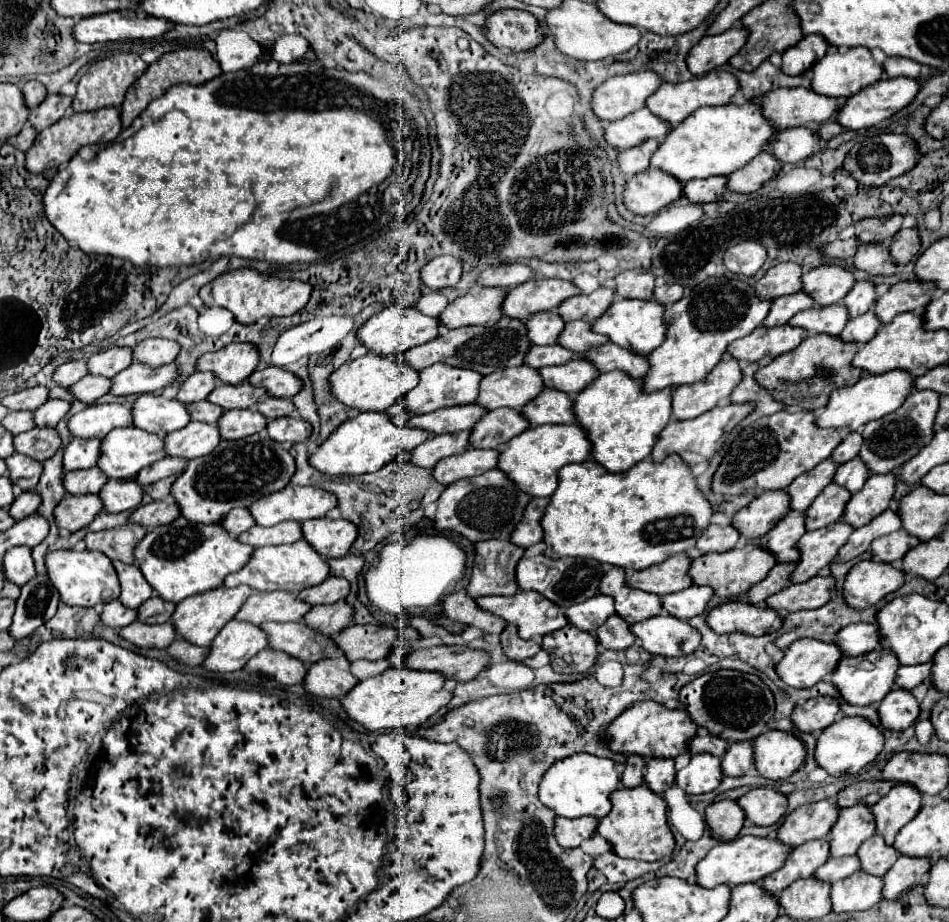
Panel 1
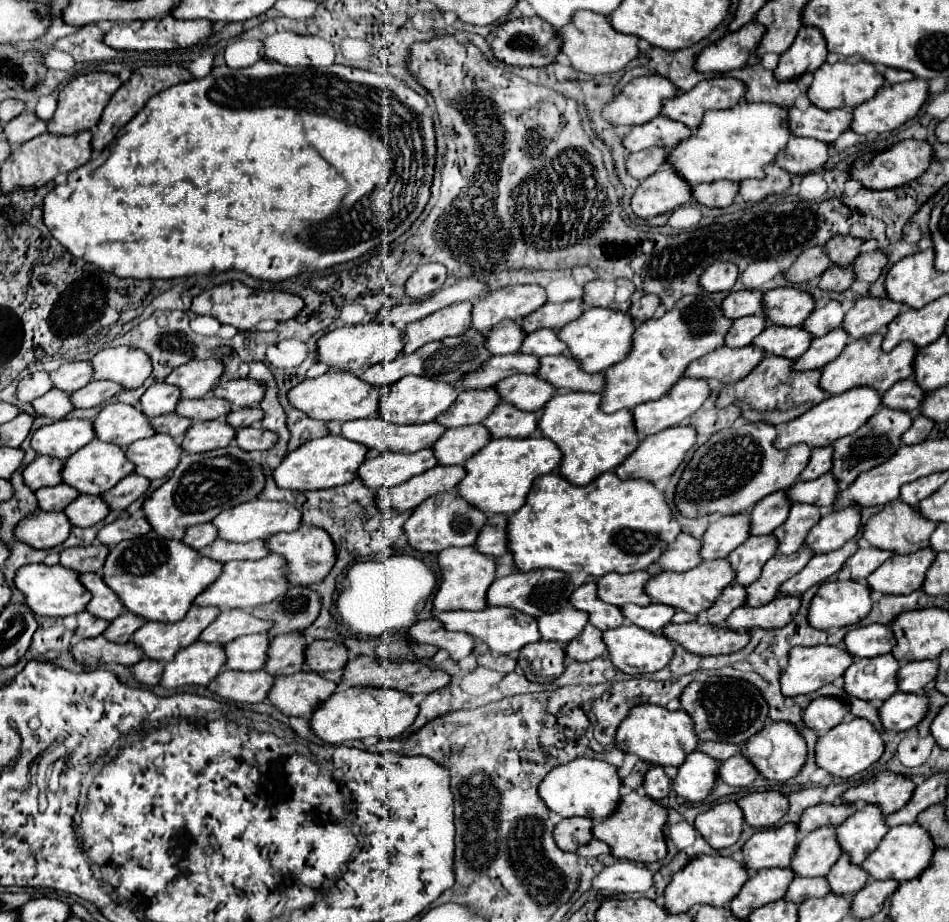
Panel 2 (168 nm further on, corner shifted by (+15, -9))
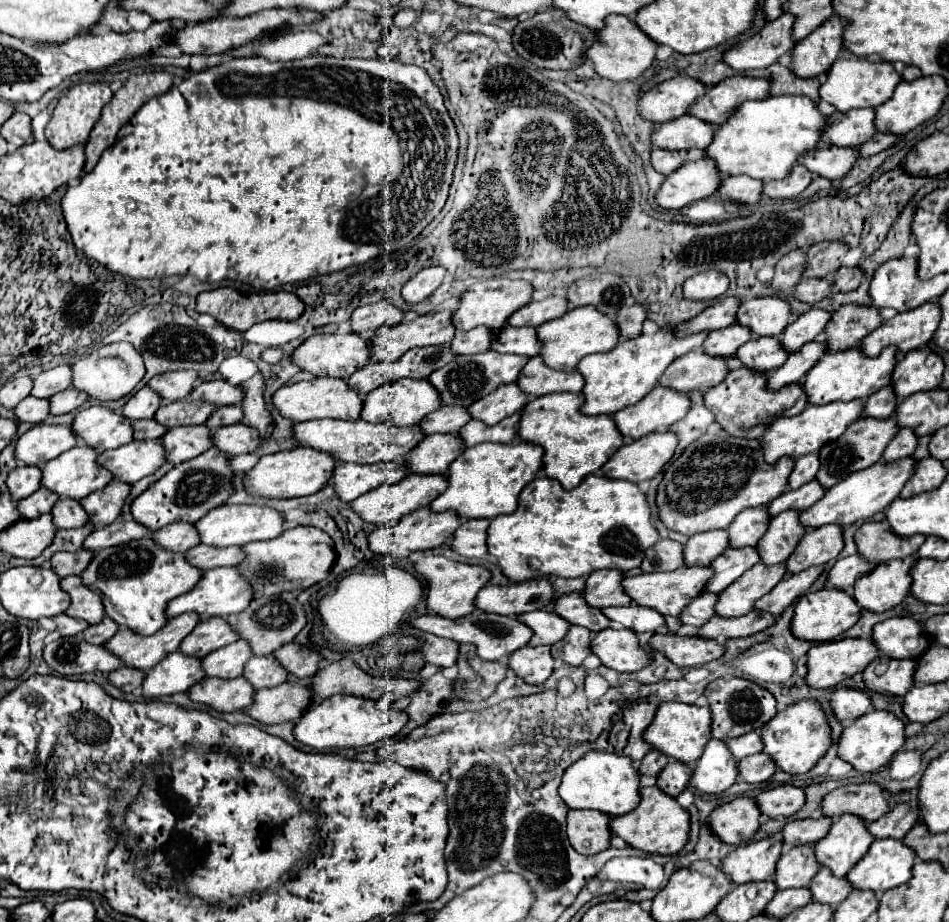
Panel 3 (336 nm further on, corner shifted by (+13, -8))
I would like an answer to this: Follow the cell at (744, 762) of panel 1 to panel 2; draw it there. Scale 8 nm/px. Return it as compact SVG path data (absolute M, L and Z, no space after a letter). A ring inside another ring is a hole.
M736 755L720 765L720 779L734 787L746 787L758 775L760 775L758 769L744 755Z

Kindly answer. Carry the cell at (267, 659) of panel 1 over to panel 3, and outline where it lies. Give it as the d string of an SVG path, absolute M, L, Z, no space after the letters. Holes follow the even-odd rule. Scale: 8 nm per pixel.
M242 676L232 680L204 678L190 688L190 698L208 704L218 712L234 712L248 708L250 702L254 702L254 692L254 686L250 686Z

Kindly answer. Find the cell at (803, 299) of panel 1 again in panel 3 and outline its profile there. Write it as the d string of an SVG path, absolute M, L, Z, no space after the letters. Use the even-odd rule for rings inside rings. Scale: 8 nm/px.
M732 324L722 330L712 330L704 342L704 352L710 356L732 356L736 350L752 338L752 330Z

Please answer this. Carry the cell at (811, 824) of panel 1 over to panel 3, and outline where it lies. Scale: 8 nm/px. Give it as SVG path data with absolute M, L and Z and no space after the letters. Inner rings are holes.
M776 836L738 846L722 860L722 870L734 884L772 880L774 866L782 854L782 840Z

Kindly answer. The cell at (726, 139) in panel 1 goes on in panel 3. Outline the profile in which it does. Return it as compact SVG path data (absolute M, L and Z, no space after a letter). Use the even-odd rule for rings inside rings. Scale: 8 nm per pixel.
M770 96L766 100L748 100L740 106L736 114L732 114L720 128L716 128L714 140L704 152L706 158L712 158L716 162L720 174L728 174L728 176L746 174L762 182L782 180L788 174L788 170L796 164L800 154L820 144L820 132L824 124L826 118L818 114L816 104L806 96Z

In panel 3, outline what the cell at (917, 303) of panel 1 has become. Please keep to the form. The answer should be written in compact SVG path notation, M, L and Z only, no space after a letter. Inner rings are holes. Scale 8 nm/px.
M844 304L836 310L826 326L824 338L828 350L848 350L858 348L866 334L874 332L882 324L880 310L874 306Z

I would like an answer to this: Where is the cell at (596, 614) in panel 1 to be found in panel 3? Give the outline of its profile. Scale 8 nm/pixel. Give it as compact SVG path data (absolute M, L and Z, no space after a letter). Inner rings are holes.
M538 610L538 612L528 612L518 616L518 620L526 622L534 630L534 636L530 640L530 646L540 646L540 644L556 644L566 636L566 630L570 628L570 622L560 618L554 612L548 610Z

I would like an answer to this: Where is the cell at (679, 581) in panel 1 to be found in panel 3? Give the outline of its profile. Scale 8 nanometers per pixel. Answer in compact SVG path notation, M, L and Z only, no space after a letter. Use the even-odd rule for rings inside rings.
M596 570L586 580L586 602L594 608L632 604L632 598L622 590L622 580L622 570Z

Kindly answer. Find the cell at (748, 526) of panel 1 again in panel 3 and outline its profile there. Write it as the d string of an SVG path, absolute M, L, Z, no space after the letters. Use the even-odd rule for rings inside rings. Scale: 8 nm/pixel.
M708 530L706 534L694 534L684 546L686 566L708 566L726 548L730 548L726 530Z

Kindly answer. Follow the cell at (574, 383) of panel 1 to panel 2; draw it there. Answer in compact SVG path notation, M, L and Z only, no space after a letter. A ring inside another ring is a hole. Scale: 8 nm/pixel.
M512 375L494 385L502 403L510 403L520 411L538 413L544 403L556 393L548 383L536 379L534 375Z

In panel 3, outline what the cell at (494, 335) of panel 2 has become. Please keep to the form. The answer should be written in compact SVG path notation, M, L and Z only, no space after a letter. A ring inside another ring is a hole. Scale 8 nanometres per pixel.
M478 326L470 332L466 332L464 336L454 336L454 340L450 342L450 348L456 354L480 354L480 352L488 352L490 350L490 342L494 340L494 334L490 328L486 326Z

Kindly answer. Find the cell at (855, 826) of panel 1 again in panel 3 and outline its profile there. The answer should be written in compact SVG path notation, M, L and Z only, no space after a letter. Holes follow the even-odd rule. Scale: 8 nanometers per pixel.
M814 842L810 846L794 846L782 858L776 866L776 888L802 888L810 884L810 878L820 870L818 862L814 862Z

